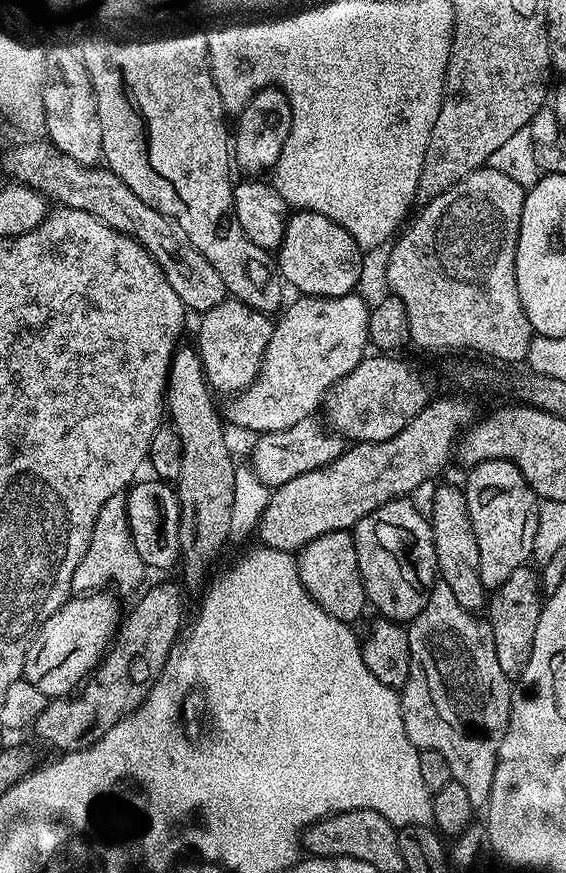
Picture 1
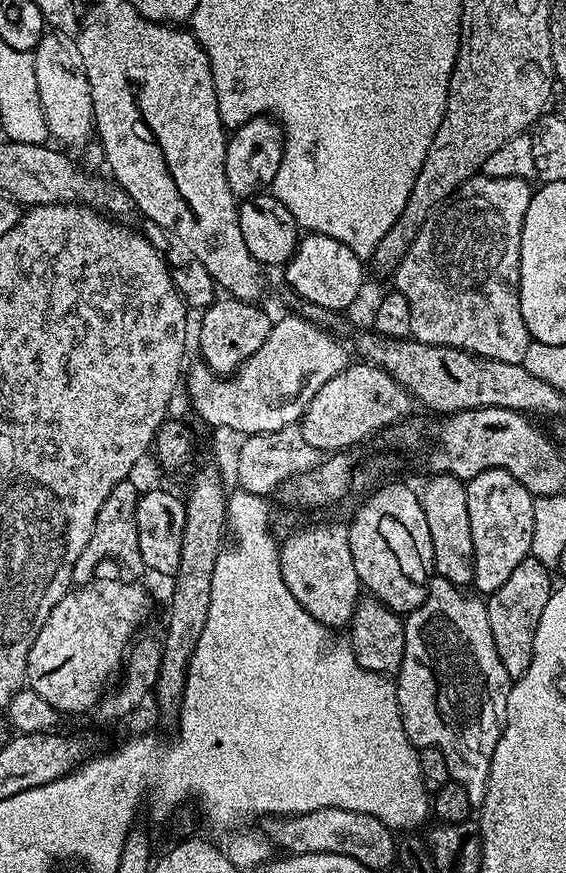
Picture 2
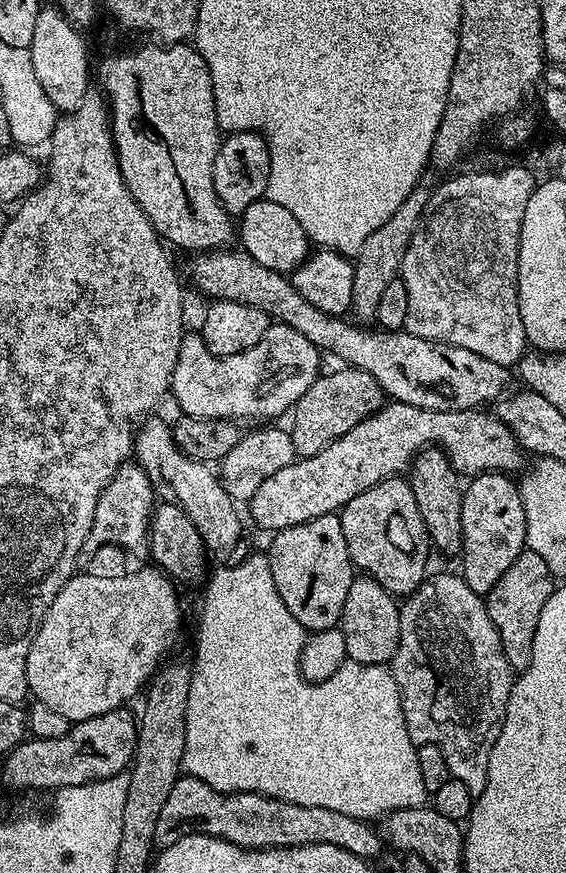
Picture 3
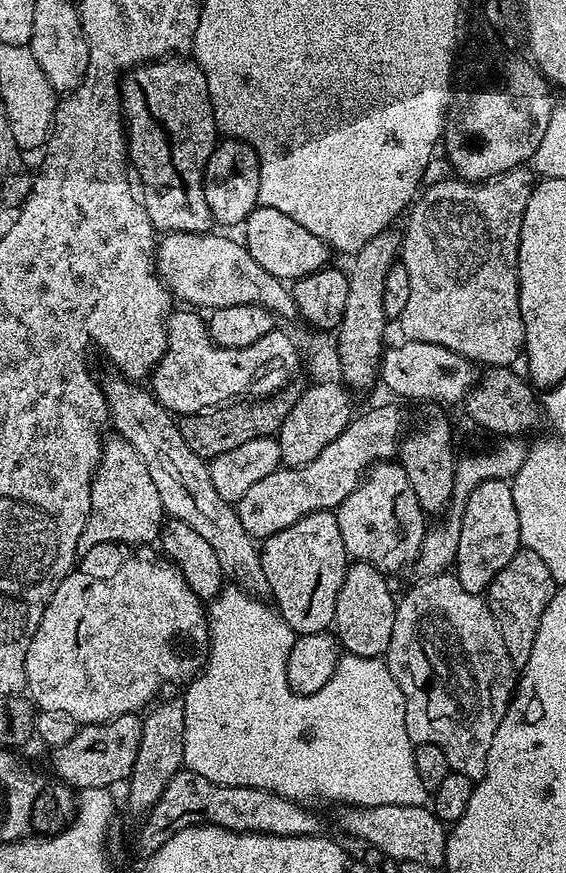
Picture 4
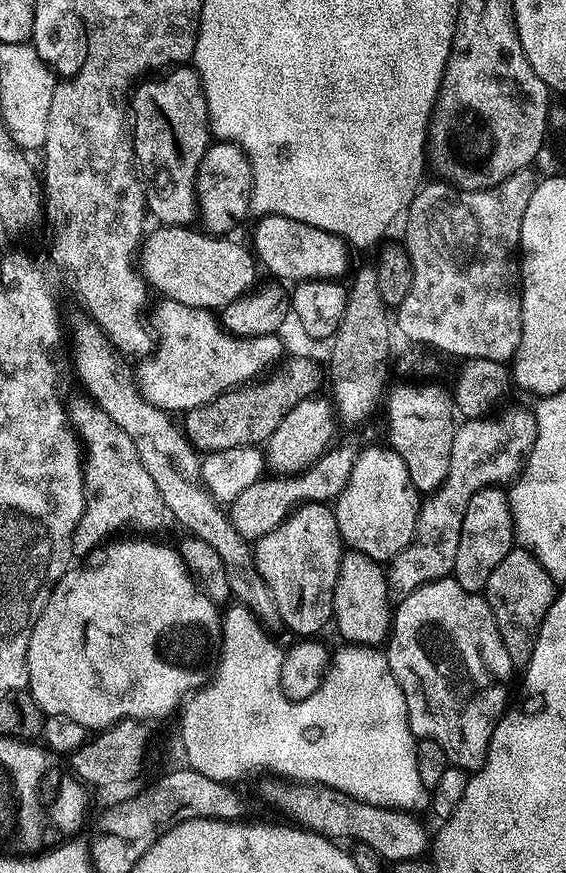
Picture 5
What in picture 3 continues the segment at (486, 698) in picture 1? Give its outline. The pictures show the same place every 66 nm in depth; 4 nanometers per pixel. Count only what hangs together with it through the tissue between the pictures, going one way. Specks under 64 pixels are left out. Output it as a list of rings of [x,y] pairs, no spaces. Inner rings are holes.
[[[440,572],[437,576],[429,575],[400,604],[400,641],[390,671],[400,691],[406,730],[410,738],[417,746],[438,746],[442,754],[446,754],[449,777],[462,782],[472,797],[480,796],[488,777],[490,750],[500,733],[512,693],[514,673],[510,662],[506,662],[498,630],[494,630],[494,622],[490,622],[485,597],[474,594],[474,590],[466,586],[463,575],[451,576],[448,572]]]

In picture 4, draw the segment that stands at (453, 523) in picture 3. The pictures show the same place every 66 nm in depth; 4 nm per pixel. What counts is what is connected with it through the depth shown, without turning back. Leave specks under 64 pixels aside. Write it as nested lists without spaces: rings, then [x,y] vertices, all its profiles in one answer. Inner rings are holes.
[[[436,416],[416,428],[412,436],[405,435],[398,445],[398,463],[406,470],[406,478],[410,478],[410,486],[414,486],[414,494],[418,494],[418,502],[425,513],[443,513],[447,509],[454,490],[454,474],[458,452],[452,449],[452,428]]]

